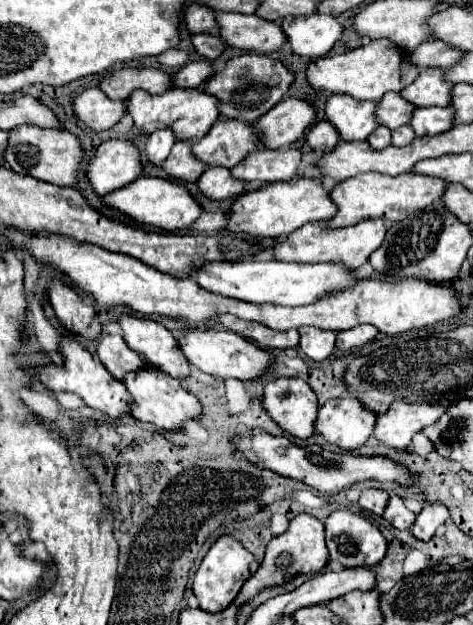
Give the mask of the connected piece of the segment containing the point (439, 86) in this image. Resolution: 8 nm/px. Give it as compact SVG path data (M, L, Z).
M427 67L419 73L419 77L401 91L401 95L417 107L431 107L431 105L451 105L451 91L455 83L445 79L445 69L441 67Z

